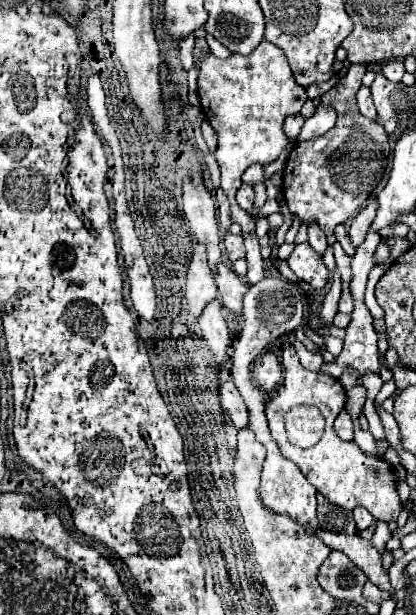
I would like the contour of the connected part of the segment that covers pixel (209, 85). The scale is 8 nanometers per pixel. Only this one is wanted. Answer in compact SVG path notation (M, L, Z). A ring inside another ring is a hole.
M196 37L194 63L198 67L198 95L200 107L208 123L218 135L216 161L222 171L222 191L230 201L230 217L242 227L242 233L254 231L254 221L236 203L236 191L242 185L242 173L252 163L268 165L286 149L288 137L282 133L282 121L288 115L300 113L308 95L290 71L286 55L266 39L252 51L252 55L232 53L228 59L212 55L204 37Z

